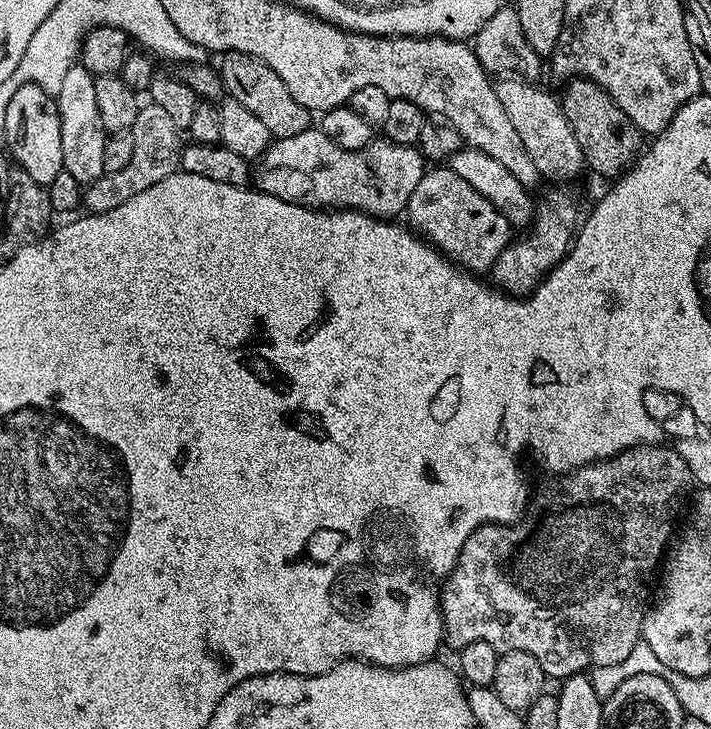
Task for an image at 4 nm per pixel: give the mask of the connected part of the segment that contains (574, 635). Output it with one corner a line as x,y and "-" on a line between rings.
642,444
639,448
626,448
616,456
610,456
606,460
595,460
592,464
576,468
573,472
561,475
557,479
560,481
553,488
548,488
537,496
535,493
524,515
515,524
482,524
476,528
474,534
466,538
454,570
449,576
444,577
440,589
440,613
444,619
444,639
447,647
459,650
470,642
481,640
490,642
490,646
494,646
494,650
498,653
522,650
526,654
534,654
534,658
538,658
538,666
542,666
545,677
552,679
553,676
556,682
587,673
593,668
620,664
622,658
626,658
626,654
630,654
630,650
634,650
634,646
641,643
644,614
650,600
648,583
651,580
653,583
661,567
662,557
677,527
676,515
679,514
684,499
686,504
694,488
690,466
686,466
686,462
675,447
664,447
660,444

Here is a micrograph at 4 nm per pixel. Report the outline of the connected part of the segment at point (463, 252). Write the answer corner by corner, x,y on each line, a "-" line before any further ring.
432,166
425,171
422,182
418,182
414,194
410,194
407,216
409,229
419,233
432,247
440,249
453,264
473,274
487,273
514,236
508,219
447,166

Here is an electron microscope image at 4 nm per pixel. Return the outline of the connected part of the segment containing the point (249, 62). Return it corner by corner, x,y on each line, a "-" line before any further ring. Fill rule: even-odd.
225,52
219,57
218,71
220,79
224,81
225,93
231,99
242,102
246,110
252,113
266,125
273,138
290,138
294,134
302,134
302,130
313,127
313,113
306,110
306,106
298,103
290,94
286,82
266,66
258,57
241,52

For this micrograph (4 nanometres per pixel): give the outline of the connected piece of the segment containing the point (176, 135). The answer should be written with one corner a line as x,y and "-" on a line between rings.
145,103
130,130
130,135
134,138
134,155
130,157
130,163
123,170
115,172
114,178
101,178
83,189
82,204
89,213
114,210
114,206
130,202
134,194
150,190
154,182
162,182
162,178
174,174
180,168
182,132
174,126
173,120
166,114
166,110
162,110
162,106

